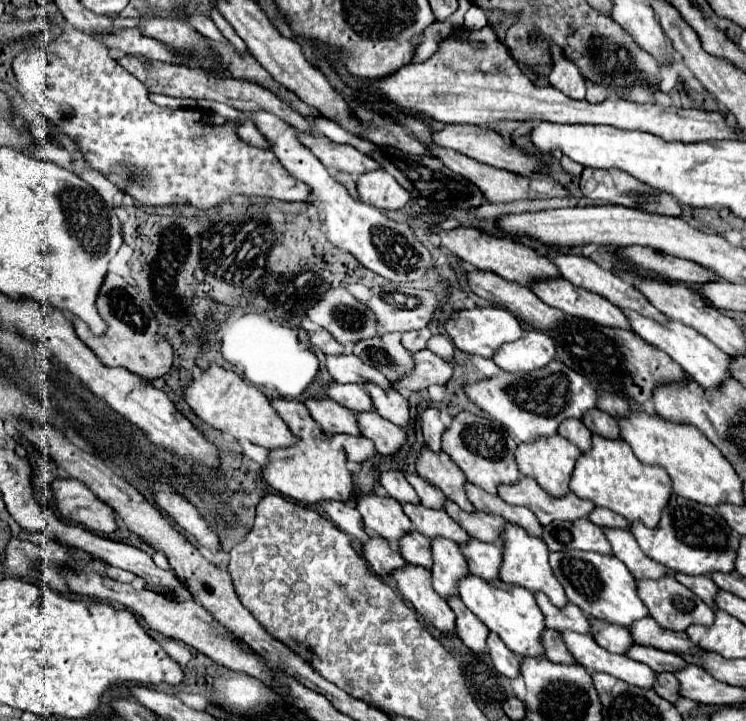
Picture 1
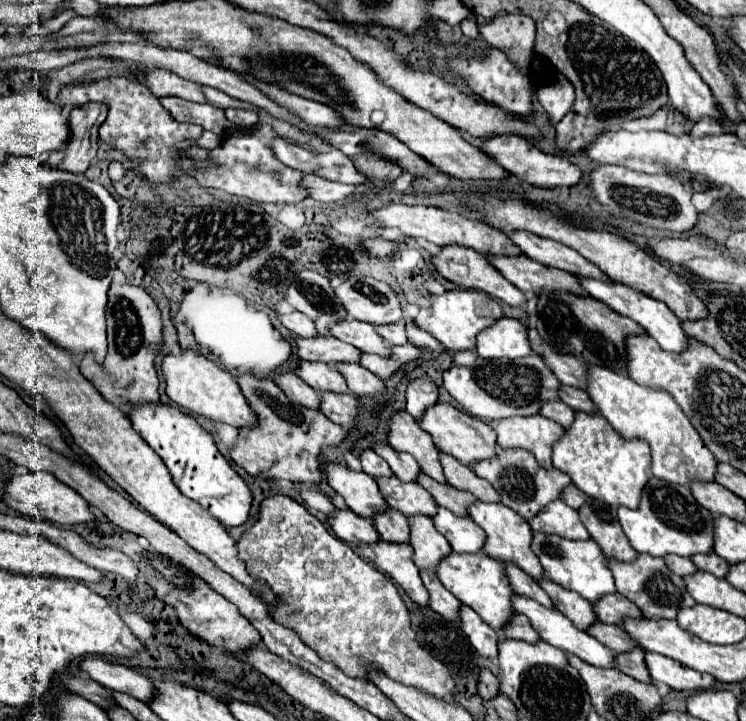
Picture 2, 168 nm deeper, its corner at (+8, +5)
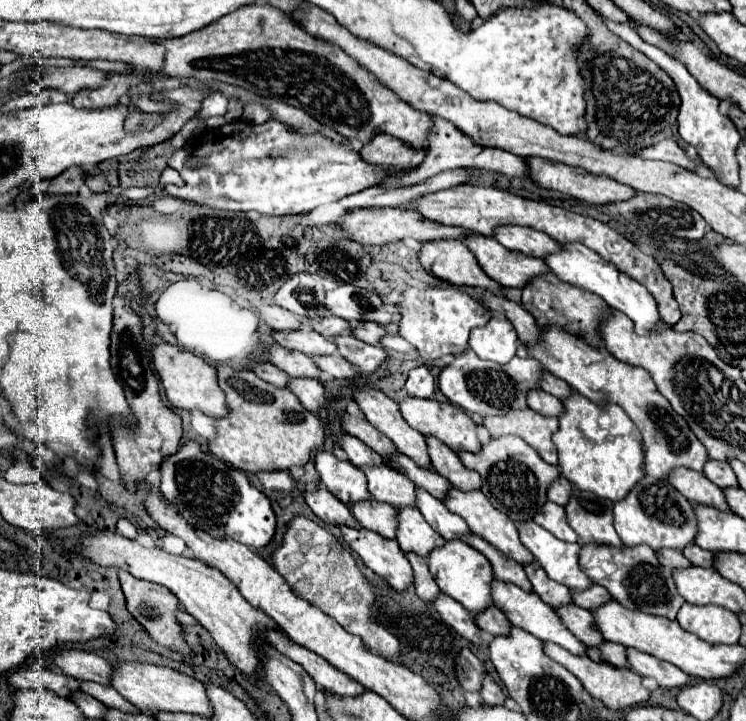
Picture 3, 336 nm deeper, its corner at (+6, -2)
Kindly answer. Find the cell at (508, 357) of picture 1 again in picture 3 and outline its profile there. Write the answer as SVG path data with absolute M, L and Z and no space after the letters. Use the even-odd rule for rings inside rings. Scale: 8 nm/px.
M491 317L487 325L471 329L469 347L477 353L479 359L505 363L515 357L517 333L505 317Z

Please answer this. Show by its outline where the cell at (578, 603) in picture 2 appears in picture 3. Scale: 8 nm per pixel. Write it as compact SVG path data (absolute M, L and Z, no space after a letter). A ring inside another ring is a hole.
M527 563L523 565L533 591L551 607L561 607L571 603L571 591L565 585L559 585L557 581L551 581L547 573L543 573L543 567L539 563Z

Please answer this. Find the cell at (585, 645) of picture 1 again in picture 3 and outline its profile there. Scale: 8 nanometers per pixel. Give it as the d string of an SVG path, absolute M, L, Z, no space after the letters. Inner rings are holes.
M493 579L491 581L491 601L493 601L495 607L499 607L505 613L505 617L511 621L511 625L517 625L517 627L529 631L531 635L535 635L541 641L557 643L557 645L565 647L567 651L571 651L575 655L585 655L585 645L579 639L575 639L575 635L569 629L563 627L557 613L547 603L543 603L533 591L523 591L517 585Z

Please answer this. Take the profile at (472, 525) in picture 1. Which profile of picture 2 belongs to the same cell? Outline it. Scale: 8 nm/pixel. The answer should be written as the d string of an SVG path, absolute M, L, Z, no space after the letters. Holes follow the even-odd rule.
M421 474L417 482L435 498L435 502L439 506L447 508L455 516L469 516L469 506L473 502L477 502L477 498L473 498L473 494L457 490L457 488L453 488L449 484L439 484L433 478L429 478L427 474Z

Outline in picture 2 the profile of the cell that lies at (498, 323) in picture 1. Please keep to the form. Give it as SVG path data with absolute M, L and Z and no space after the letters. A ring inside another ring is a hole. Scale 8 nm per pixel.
M455 290L443 296L433 296L425 316L417 316L417 324L433 334L447 350L473 350L477 334L493 326L493 322L497 322L501 316L503 310L499 302L495 302L489 294L475 290Z

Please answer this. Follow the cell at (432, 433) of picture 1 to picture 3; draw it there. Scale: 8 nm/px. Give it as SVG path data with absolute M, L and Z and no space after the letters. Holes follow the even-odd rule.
M421 365L421 367L415 367L415 369L409 371L409 379L407 379L405 389L413 397L427 397L427 399L431 399L433 391L435 391L435 379L431 377L429 369L425 365Z

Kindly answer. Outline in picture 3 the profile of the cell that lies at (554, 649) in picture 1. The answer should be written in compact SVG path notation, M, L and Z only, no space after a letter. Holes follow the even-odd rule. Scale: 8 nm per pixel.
M495 605L487 609L487 613L475 613L475 623L479 629L491 633L491 635L507 635L509 633L509 619L503 617L503 611L499 611Z

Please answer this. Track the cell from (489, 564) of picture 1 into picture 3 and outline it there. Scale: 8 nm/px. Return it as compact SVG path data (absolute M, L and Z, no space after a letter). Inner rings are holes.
M417 489L417 509L423 513L427 523L437 529L447 541L459 539L461 535L469 533L467 523L459 515L451 513L445 505L441 505L439 499L435 499L423 489Z

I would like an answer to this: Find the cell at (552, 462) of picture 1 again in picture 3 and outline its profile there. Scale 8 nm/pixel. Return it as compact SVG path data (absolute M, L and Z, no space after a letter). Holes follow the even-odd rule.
M527 407L515 413L485 417L483 425L491 433L491 437L499 437L499 435L521 437L541 455L545 463L557 465L557 449L551 441L551 435L559 429L555 417L543 417L539 413L533 413L531 407Z

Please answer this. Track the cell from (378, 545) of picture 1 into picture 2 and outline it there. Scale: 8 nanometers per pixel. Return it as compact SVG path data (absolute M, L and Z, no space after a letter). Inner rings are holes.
M339 510L331 520L329 520L333 532L353 544L353 546L359 546L359 544L373 544L373 542L379 542L379 534L377 530L373 528L373 524L357 514L353 514L351 510Z

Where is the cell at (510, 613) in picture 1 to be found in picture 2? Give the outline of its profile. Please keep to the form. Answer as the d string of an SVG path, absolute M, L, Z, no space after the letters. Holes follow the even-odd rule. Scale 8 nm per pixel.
M449 554L447 558L443 558L443 562L437 566L437 576L441 580L441 584L457 598L461 600L461 604L473 608L493 630L501 632L511 618L517 614L513 610L513 588L511 582L505 574L505 566L501 566L501 562L489 558L487 554Z

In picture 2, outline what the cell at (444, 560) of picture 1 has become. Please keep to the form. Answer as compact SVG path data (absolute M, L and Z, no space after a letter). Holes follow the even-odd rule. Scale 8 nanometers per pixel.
M415 516L411 520L411 546L415 550L413 560L417 568L437 568L437 564L453 552L429 516Z

